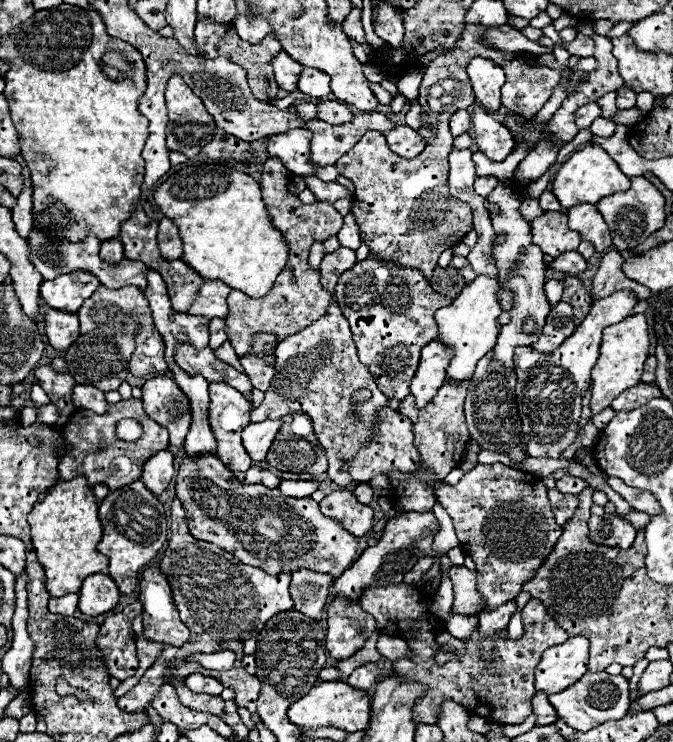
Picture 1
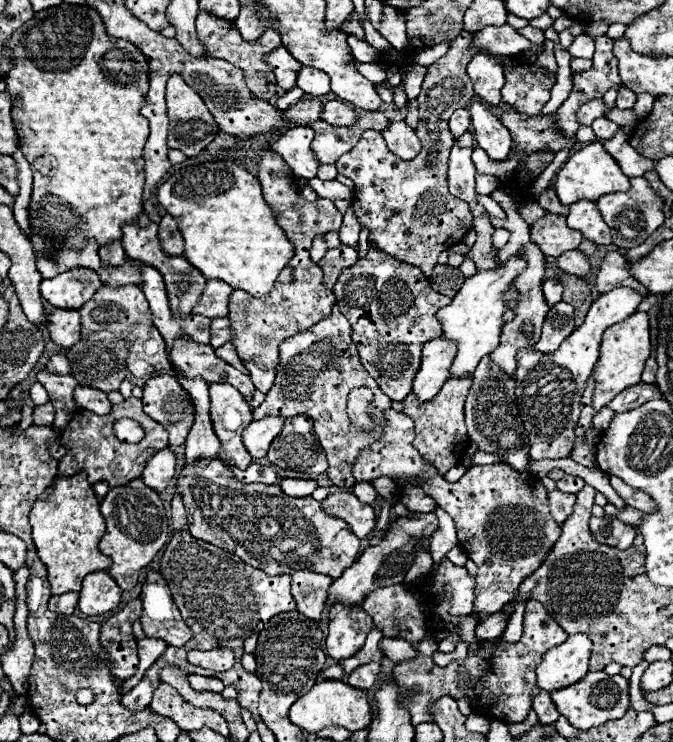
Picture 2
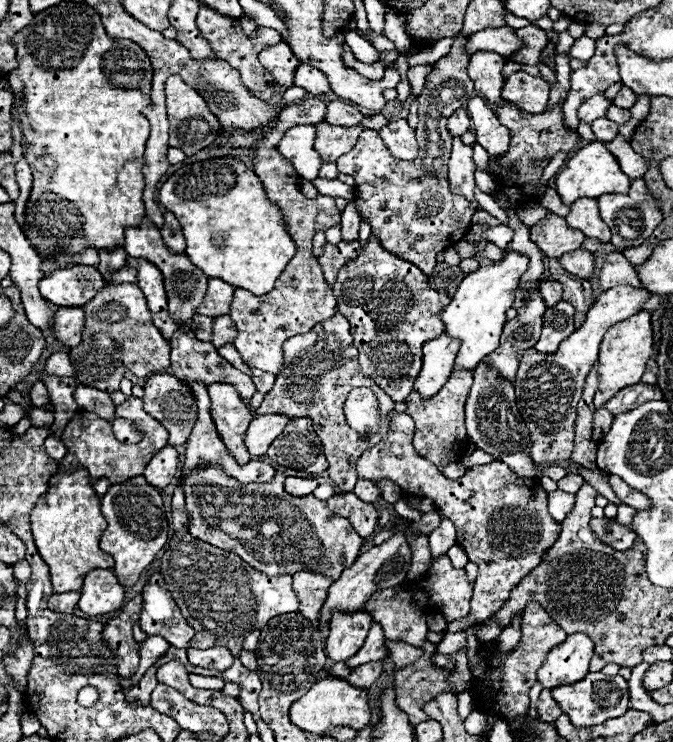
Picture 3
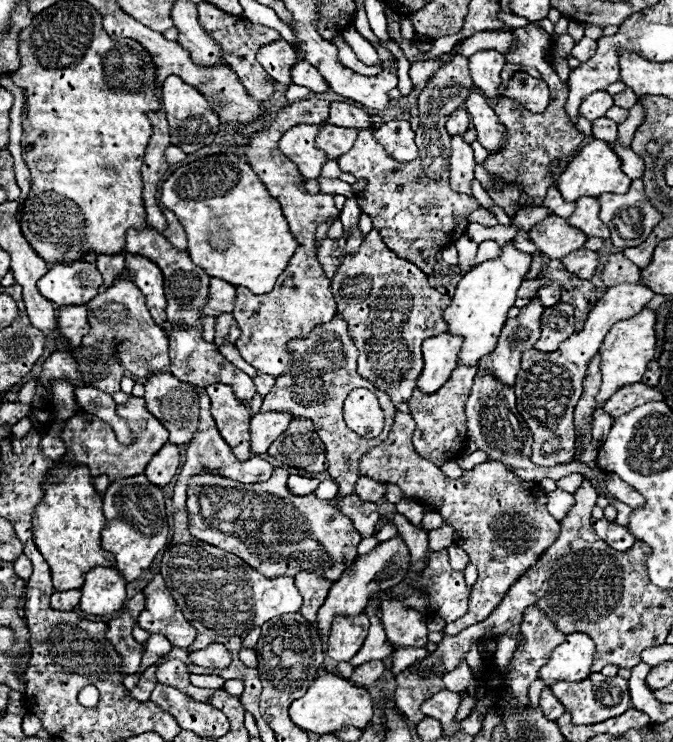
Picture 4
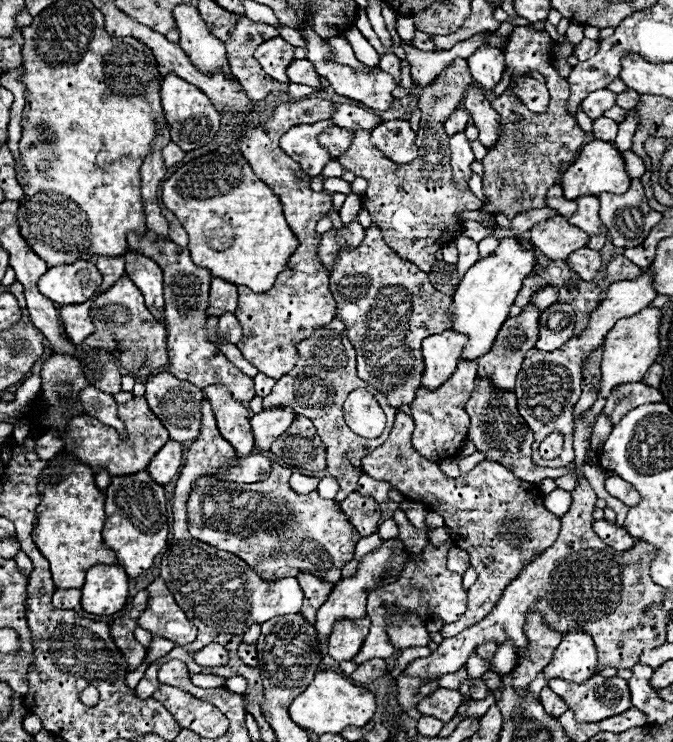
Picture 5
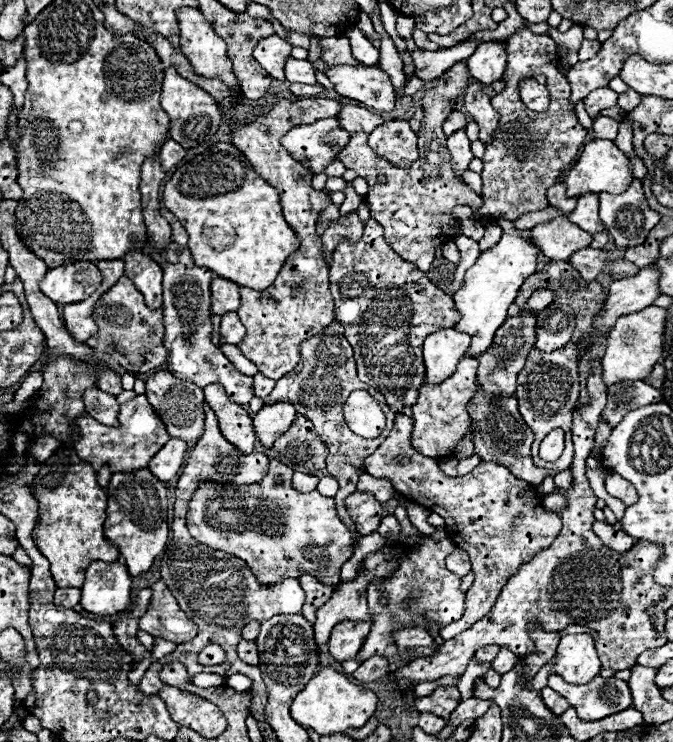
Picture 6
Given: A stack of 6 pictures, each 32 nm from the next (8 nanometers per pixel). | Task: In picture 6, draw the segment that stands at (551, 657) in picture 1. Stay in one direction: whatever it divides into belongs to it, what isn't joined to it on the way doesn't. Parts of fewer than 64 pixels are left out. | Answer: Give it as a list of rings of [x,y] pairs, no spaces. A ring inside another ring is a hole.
[[[566,634],[562,636],[556,662],[550,674],[562,676],[570,684],[586,684],[600,674],[600,660],[590,634]]]

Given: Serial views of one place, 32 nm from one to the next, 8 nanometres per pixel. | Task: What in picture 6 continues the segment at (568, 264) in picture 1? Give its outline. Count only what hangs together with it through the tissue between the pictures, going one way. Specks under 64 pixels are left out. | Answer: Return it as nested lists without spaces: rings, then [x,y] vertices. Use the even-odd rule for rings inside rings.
[[[582,248],[580,252],[572,254],[568,262],[580,272],[580,276],[584,280],[594,280],[602,272],[602,268],[606,266],[606,260],[608,260],[608,252]]]

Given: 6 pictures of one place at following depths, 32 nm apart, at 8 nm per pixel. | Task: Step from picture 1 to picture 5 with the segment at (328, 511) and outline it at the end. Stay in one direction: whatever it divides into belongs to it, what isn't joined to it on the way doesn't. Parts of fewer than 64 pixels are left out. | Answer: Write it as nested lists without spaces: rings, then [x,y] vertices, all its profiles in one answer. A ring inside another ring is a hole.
[[[352,492],[338,506],[350,518],[350,522],[360,532],[360,536],[370,536],[376,532],[378,520],[382,516],[378,502],[368,500],[364,496],[360,496],[358,492]]]

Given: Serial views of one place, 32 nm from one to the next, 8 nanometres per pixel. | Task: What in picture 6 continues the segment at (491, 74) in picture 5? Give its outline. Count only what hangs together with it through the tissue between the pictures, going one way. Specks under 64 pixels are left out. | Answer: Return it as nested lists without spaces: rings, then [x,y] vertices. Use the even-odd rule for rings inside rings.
[[[482,42],[466,62],[474,80],[478,80],[482,86],[492,86],[494,82],[502,80],[506,70],[506,48],[504,44]]]

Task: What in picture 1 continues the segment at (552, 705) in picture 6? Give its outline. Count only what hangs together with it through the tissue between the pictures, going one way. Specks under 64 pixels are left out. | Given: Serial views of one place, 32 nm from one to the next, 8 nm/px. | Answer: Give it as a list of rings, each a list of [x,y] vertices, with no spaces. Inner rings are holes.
[[[536,692],[532,698],[532,712],[536,716],[536,724],[554,724],[556,712],[552,704],[548,704],[548,696],[544,692]]]

